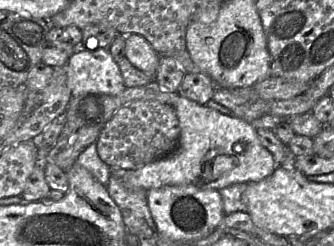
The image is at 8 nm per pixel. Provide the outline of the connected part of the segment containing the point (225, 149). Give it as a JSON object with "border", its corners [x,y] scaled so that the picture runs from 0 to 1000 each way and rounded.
{"border":[[[539,386],[521,447],[539,512],[527,610],[419,687],[365,699],[362,736],[377,760],[449,772],[581,752],[608,772],[659,772],[710,744],[784,736],[823,695],[829,667],[817,630],[784,589],[749,496],[665,463]]]}

